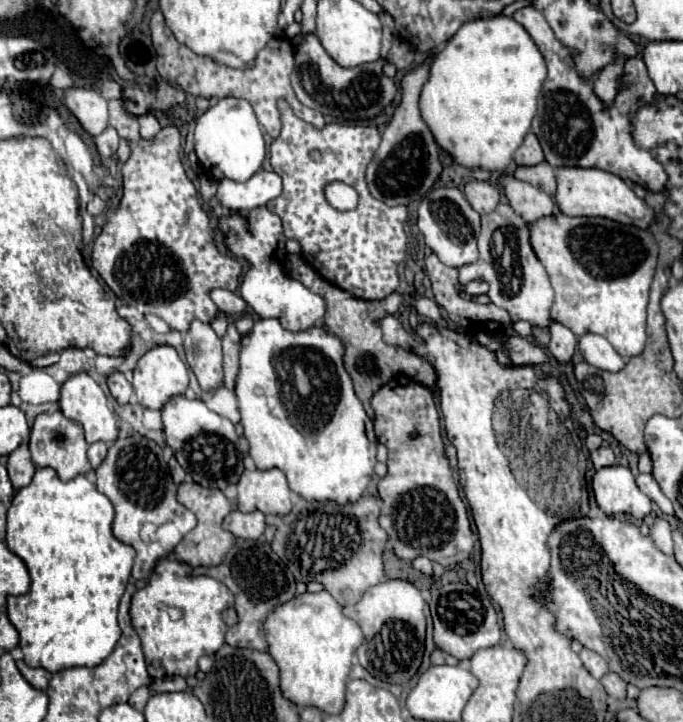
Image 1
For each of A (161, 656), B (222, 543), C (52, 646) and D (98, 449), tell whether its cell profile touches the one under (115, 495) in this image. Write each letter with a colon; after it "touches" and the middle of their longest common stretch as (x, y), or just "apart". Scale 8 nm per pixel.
A: touches (155, 566)
B: touches (176, 495)
C: touches (111, 526)
D: touches (103, 460)

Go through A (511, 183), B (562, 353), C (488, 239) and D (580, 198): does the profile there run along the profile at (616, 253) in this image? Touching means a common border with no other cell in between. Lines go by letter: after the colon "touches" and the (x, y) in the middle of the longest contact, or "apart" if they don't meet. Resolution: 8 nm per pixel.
A: touches (543, 218)
B: touches (566, 326)
C: touches (544, 268)
D: touches (604, 218)

